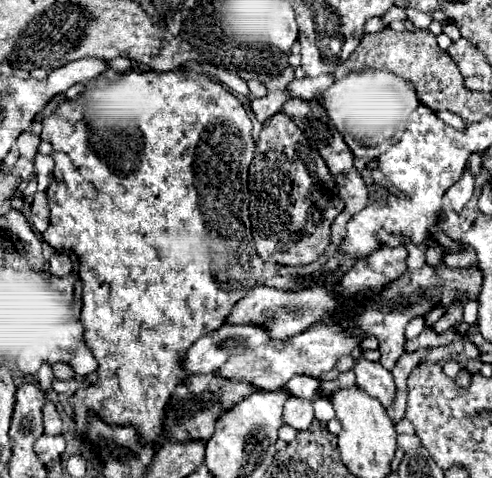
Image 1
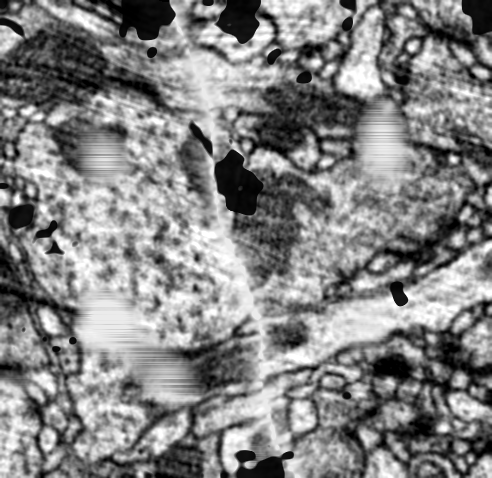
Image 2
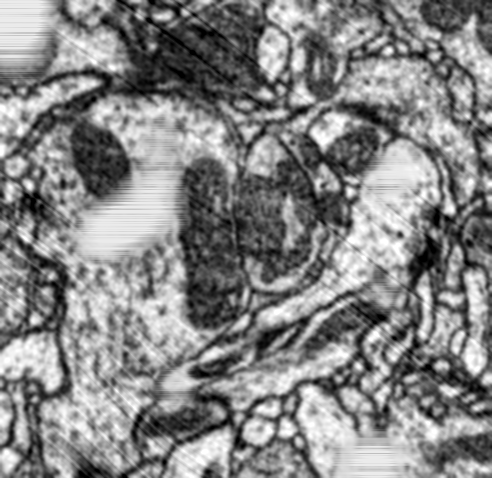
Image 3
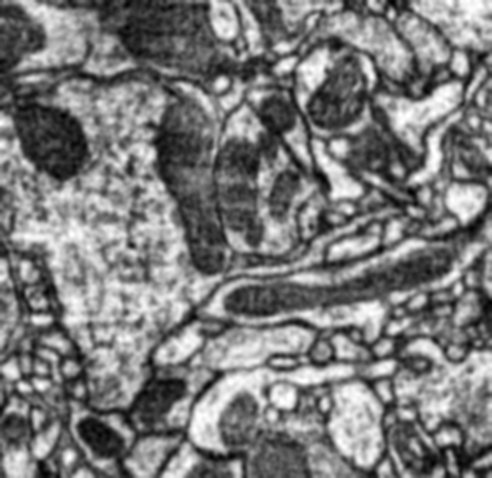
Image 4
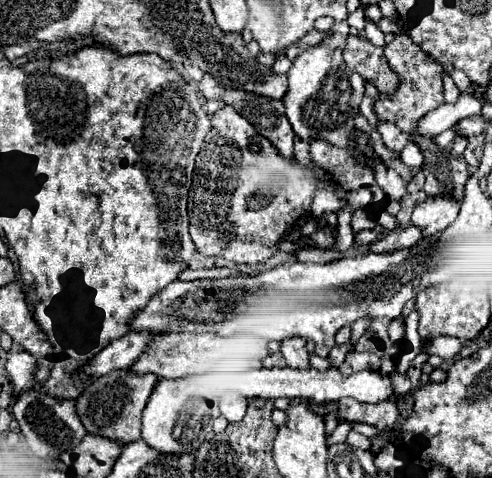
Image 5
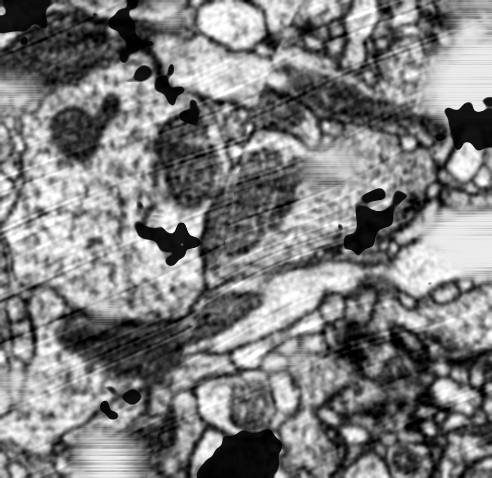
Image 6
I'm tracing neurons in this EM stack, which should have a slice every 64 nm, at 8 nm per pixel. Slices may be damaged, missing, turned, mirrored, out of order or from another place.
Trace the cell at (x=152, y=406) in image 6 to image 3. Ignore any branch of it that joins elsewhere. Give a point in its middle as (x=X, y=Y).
(x=325, y=348)

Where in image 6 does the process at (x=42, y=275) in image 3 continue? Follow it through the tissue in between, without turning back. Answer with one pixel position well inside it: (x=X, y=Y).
(x=17, y=310)

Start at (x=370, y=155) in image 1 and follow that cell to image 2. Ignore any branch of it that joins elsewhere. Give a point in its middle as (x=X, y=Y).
(x=360, y=77)

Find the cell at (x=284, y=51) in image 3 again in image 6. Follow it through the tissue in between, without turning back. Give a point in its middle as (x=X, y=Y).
(x=234, y=23)

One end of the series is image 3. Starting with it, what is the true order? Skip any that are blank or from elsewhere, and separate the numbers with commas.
3, 1, 4, 5, 2, 6

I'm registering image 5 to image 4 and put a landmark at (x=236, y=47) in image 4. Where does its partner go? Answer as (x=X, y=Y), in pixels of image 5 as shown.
(x=242, y=39)

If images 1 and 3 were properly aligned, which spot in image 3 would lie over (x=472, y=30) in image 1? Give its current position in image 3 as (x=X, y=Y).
(x=464, y=59)

